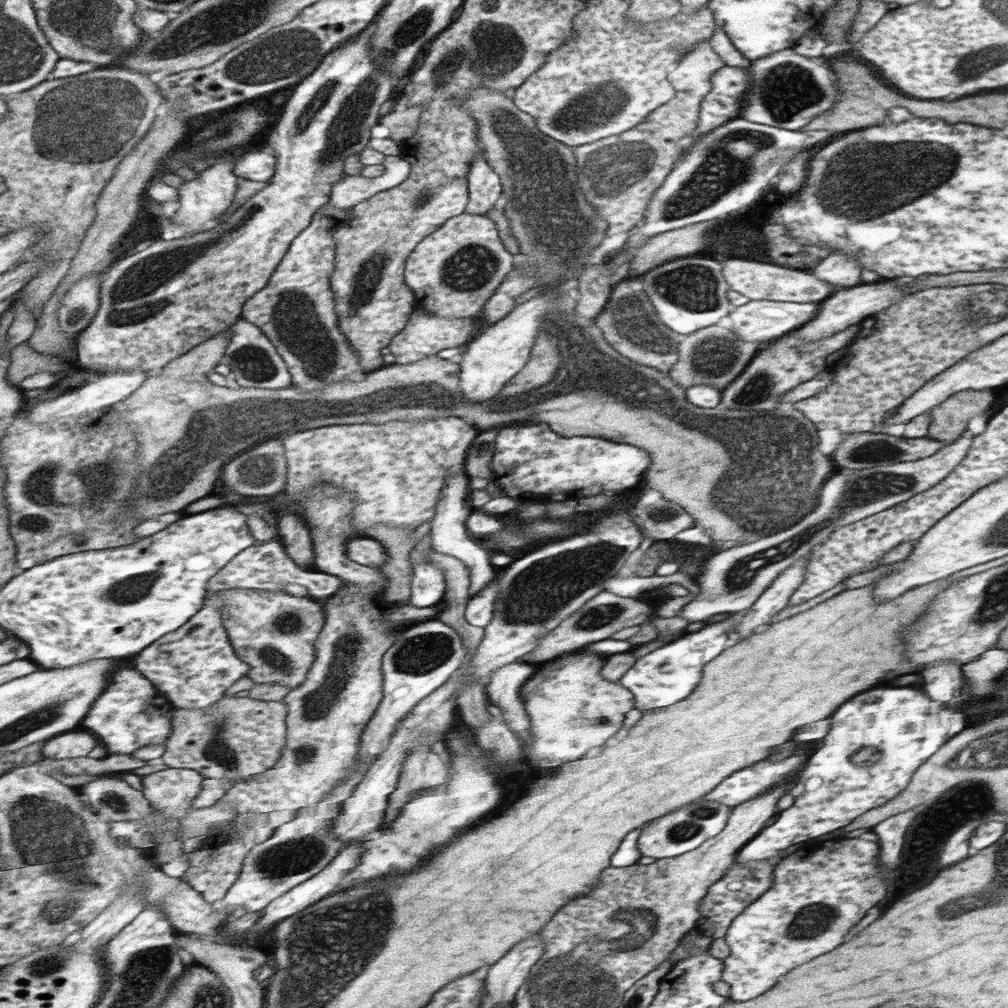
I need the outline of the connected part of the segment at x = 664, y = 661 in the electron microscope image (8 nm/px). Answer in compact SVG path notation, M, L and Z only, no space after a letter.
M746 611L736 612L734 616L730 616L722 622L705 626L698 632L694 632L692 636L688 634L688 636L676 640L676 644L674 642L666 644L664 648L640 658L620 678L620 684L626 685L632 693L635 693L636 708L643 712L657 708L663 709L690 696L702 679L704 664L714 660L720 652L724 652L726 644L731 644L728 642L730 640L728 634L742 622L742 616L746 616Z

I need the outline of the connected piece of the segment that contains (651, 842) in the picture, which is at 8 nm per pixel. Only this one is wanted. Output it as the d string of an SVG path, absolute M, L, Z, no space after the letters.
M694 802L686 810L670 811L668 816L651 820L642 827L637 849L641 856L650 856L650 858L662 859L680 856L684 852L698 848L702 842L706 842L708 838L722 832L722 828L726 826L728 814L730 814L728 806L714 804L714 802Z

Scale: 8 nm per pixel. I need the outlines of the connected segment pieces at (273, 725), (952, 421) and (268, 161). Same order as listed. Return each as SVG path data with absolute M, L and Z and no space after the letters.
M227 695L215 706L206 708L177 708L174 715L174 731L168 739L168 750L162 761L172 768L196 769L207 778L230 779L234 784L272 770L288 746L288 704L266 702L252 696L238 697Z
M986 389L966 390L954 394L938 407L929 411L930 432L926 437L938 439L946 444L960 438L967 431L972 417L988 412L992 394Z
M261 150L244 154L236 164L236 175L260 182L271 181L276 176L277 155L270 155Z

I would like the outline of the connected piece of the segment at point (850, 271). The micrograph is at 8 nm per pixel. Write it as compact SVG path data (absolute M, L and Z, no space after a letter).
M830 254L812 270L812 274L834 286L856 286L860 282L862 266L854 256Z

